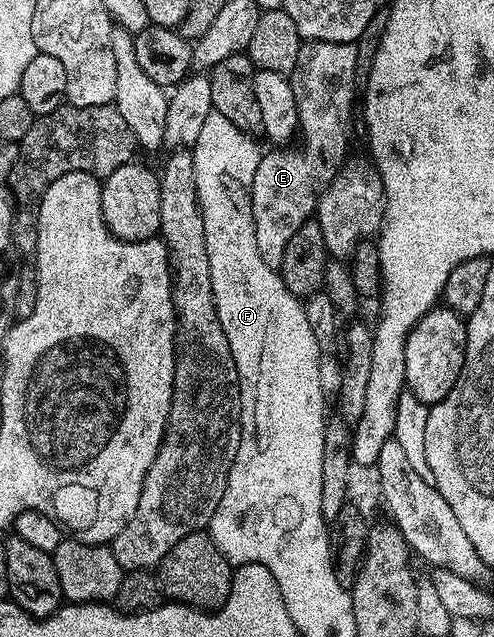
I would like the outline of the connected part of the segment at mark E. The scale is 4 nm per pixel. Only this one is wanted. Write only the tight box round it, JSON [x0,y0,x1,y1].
[251,41,357,268]

